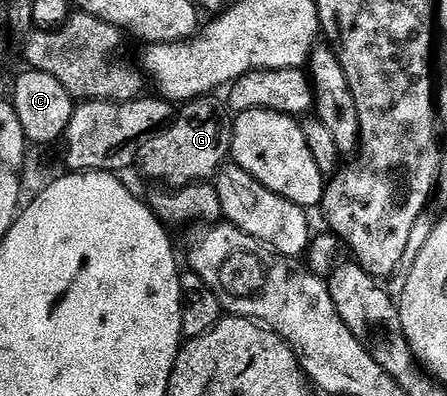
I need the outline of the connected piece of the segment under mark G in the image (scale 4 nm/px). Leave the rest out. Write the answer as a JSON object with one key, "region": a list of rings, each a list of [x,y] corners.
{"region":[[[218,96],[197,98],[185,103],[161,134],[157,134],[140,155],[140,167],[154,184],[166,188],[210,182],[227,165],[234,135],[234,118],[227,103]]]}

